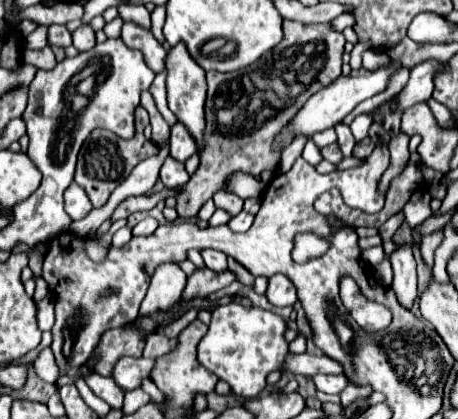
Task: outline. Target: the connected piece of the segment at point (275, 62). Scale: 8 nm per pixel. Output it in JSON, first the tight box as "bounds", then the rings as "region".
{"bounds":[176,24,346,218],"region":[[[308,24],[302,28],[302,32],[296,32],[296,28],[290,28],[284,32],[284,40],[262,60],[250,64],[248,68],[236,70],[236,72],[208,72],[208,132],[206,132],[206,148],[200,152],[200,168],[190,178],[186,186],[182,186],[182,194],[176,198],[176,210],[180,218],[192,218],[198,214],[202,204],[210,200],[226,182],[226,176],[230,176],[236,170],[250,172],[256,178],[260,172],[270,170],[274,176],[280,174],[280,150],[274,148],[276,136],[290,124],[290,120],[296,116],[298,108],[312,96],[312,92],[318,92],[326,86],[330,86],[338,76],[342,68],[342,54],[344,54],[346,38],[342,32],[336,32],[332,24]]]}

